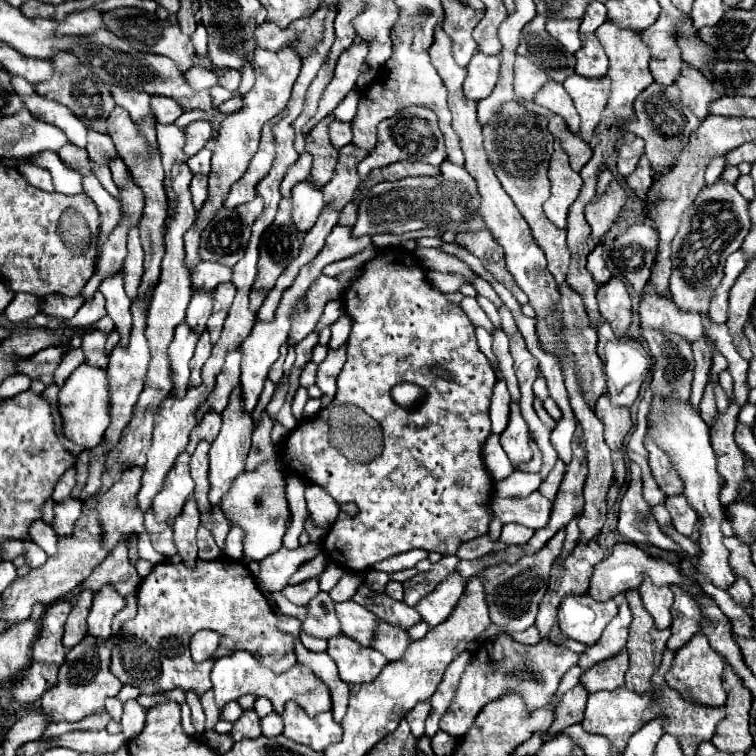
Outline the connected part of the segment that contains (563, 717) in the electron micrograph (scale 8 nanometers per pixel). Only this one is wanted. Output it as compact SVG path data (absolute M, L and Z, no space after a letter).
M576 684L576 688L568 690L560 698L560 702L558 702L556 710L554 710L556 716L554 716L554 722L552 722L552 726L550 726L548 732L556 734L556 732L564 730L566 726L572 726L572 724L582 722L586 700L588 700L588 690L582 684Z

